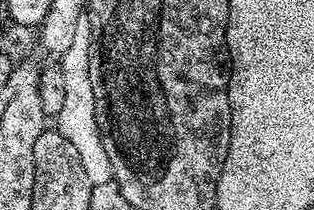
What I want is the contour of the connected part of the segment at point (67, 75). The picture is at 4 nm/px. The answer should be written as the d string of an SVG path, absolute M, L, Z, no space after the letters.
M82 16L80 23L76 23L76 36L72 39L68 51L60 55L60 67L64 70L64 107L56 118L56 128L72 147L76 147L81 161L84 162L84 171L88 171L88 179L91 186L111 184L114 177L114 164L110 162L110 151L107 142L104 140L104 129L96 115L96 99L92 95L92 79L90 78L90 19L89 16Z

